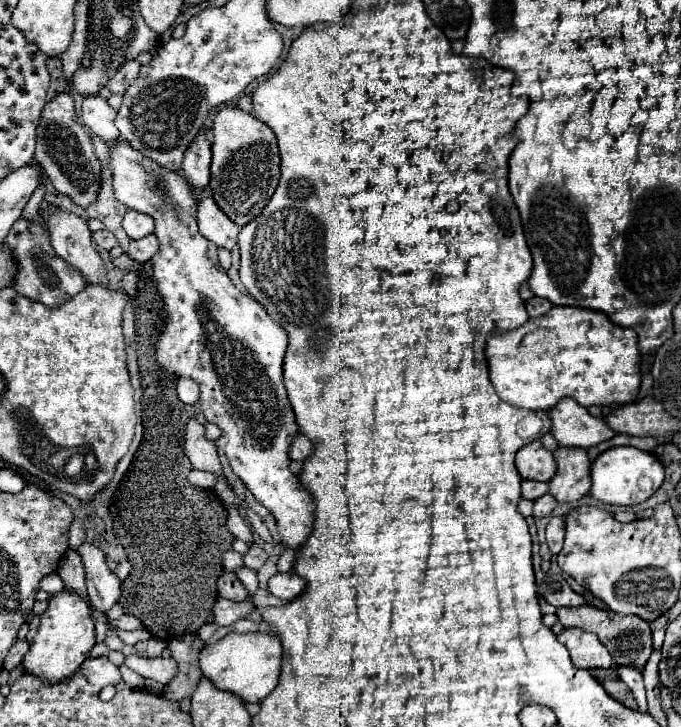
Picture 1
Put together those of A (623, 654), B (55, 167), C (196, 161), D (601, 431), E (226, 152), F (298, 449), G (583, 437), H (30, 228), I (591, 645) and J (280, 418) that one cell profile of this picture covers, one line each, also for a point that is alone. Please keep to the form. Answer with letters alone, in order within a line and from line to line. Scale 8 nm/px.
A
B
C
D G
E
F
H
I
J

